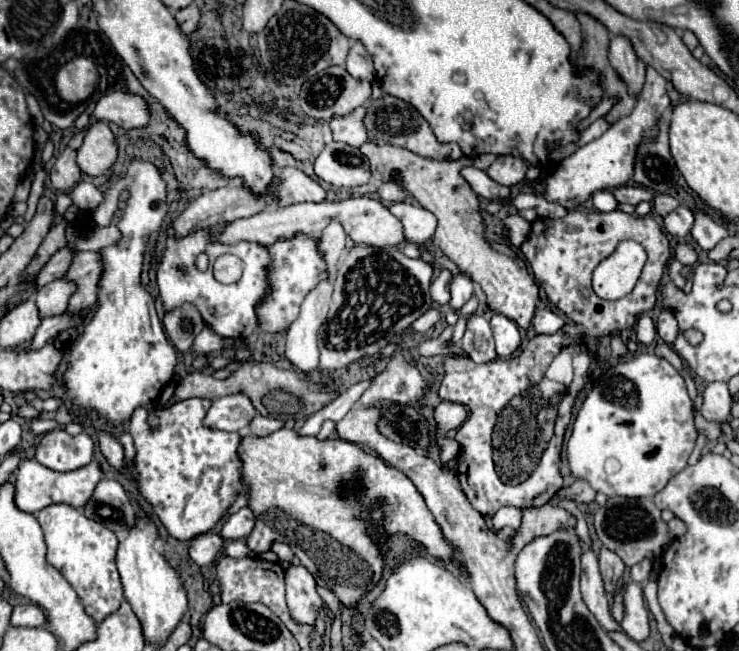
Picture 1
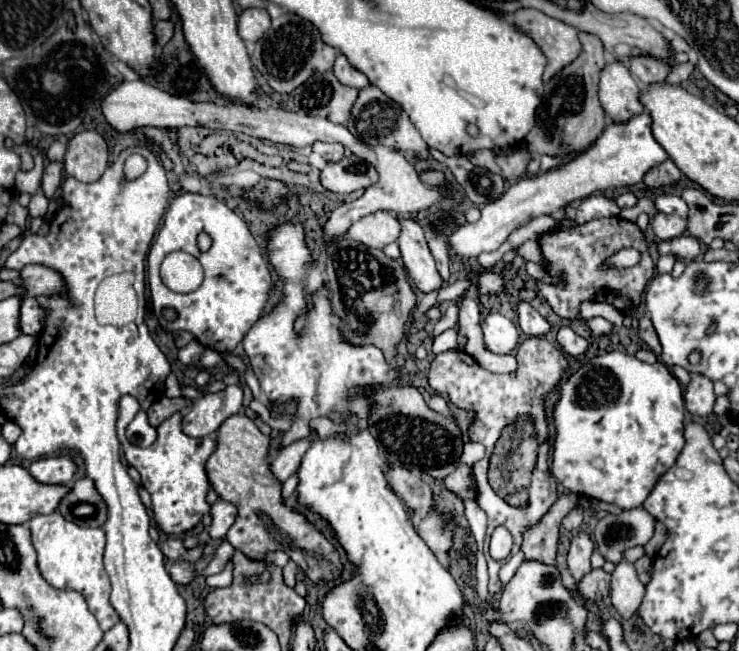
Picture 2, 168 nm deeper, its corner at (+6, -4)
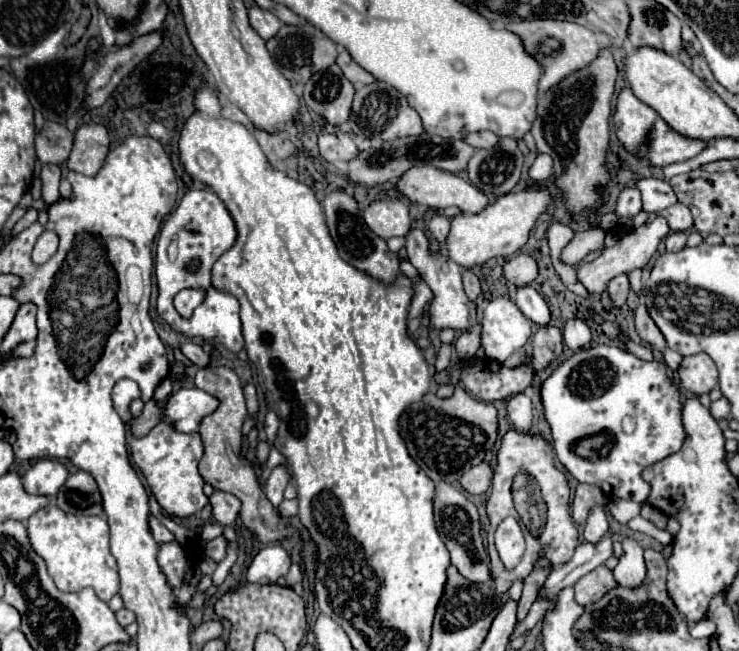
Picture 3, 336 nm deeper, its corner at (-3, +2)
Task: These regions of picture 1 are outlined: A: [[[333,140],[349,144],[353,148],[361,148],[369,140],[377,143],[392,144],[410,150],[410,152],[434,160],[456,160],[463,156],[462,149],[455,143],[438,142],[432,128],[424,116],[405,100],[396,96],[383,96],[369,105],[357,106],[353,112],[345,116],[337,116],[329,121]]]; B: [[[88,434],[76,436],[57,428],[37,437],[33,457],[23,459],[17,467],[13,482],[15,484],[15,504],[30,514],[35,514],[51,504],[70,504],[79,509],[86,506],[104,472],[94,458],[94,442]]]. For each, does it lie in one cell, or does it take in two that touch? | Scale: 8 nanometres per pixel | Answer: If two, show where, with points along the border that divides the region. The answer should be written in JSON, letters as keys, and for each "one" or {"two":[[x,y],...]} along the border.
{"A":{"two":[[368,106],[363,124],[370,139]]},"B":{"two":[[33,456],[43,465],[58,471],[76,469],[93,461]]}}

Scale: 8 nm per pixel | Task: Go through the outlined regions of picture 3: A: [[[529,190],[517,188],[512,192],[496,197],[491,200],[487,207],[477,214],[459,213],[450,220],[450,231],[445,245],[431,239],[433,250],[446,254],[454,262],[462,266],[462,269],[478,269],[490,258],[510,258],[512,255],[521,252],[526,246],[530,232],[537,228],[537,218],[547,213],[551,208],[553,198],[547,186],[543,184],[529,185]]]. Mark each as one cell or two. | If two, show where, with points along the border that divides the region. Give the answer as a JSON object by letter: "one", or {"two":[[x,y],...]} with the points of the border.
{"A":"one"}

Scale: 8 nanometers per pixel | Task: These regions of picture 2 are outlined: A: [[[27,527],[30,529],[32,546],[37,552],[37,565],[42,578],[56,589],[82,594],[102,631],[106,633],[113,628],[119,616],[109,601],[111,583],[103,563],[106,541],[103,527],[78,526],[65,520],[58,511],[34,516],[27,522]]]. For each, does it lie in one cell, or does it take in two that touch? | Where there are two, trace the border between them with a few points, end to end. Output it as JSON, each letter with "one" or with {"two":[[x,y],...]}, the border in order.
{"A":"one"}

